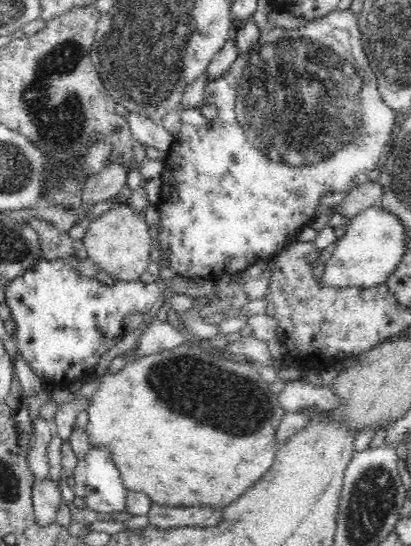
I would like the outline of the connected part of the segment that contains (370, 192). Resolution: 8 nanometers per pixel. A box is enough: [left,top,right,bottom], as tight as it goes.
[337,179,383,218]

